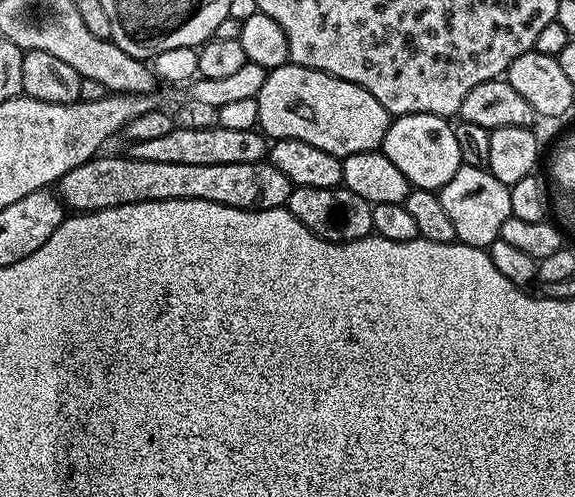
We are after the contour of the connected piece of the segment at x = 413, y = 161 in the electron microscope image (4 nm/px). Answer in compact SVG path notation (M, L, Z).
M416 113L397 116L391 122L380 150L392 165L396 165L396 169L400 169L400 173L404 173L411 188L419 187L425 191L441 191L452 177L456 177L456 169L464 166L451 120L441 119L439 115Z

